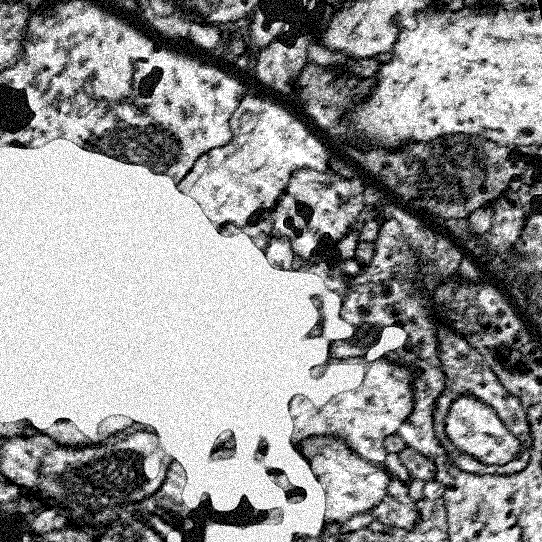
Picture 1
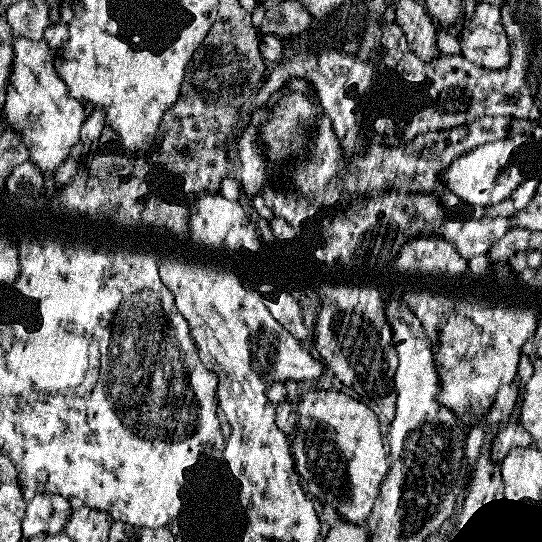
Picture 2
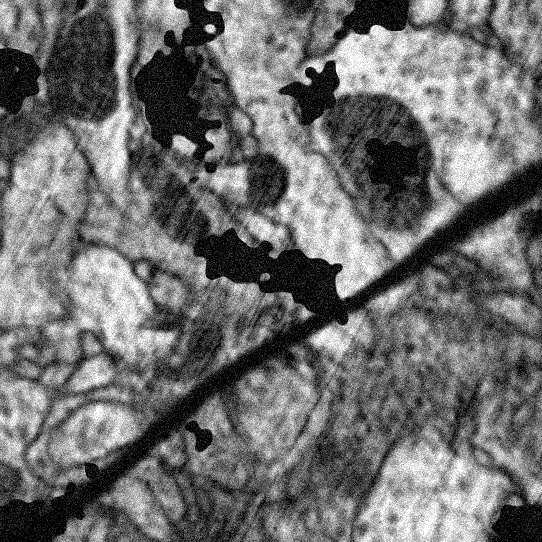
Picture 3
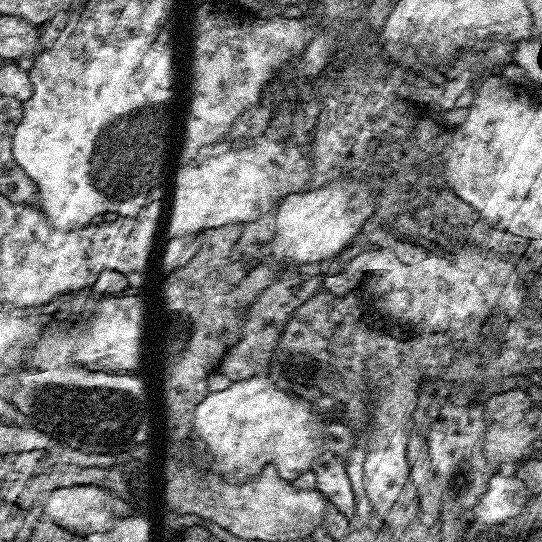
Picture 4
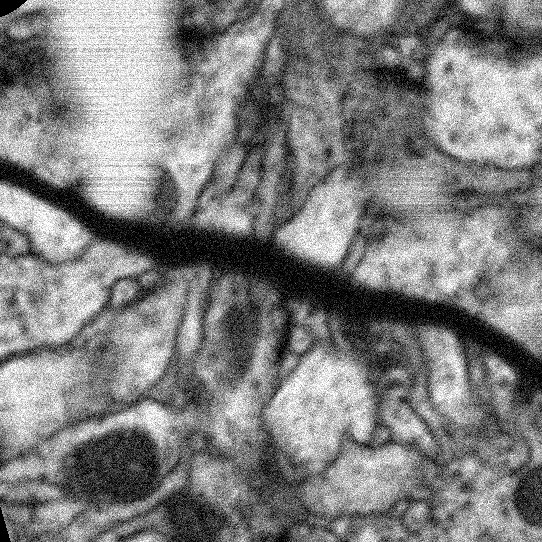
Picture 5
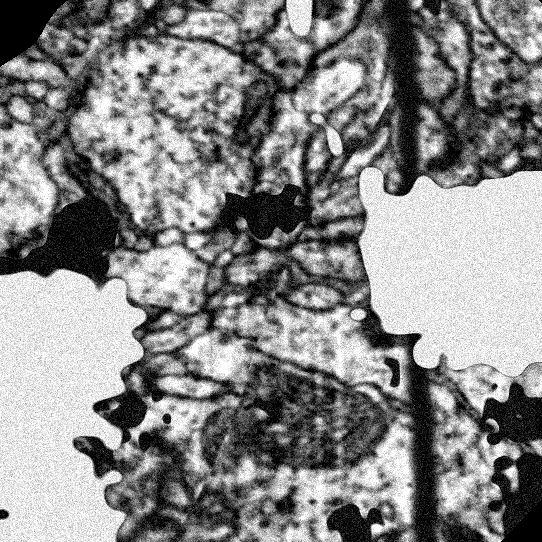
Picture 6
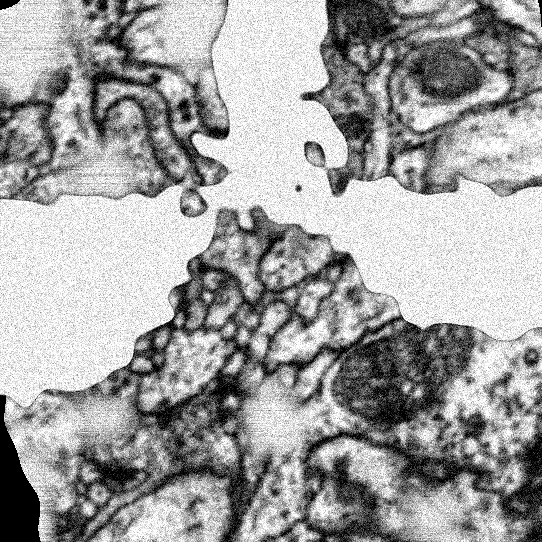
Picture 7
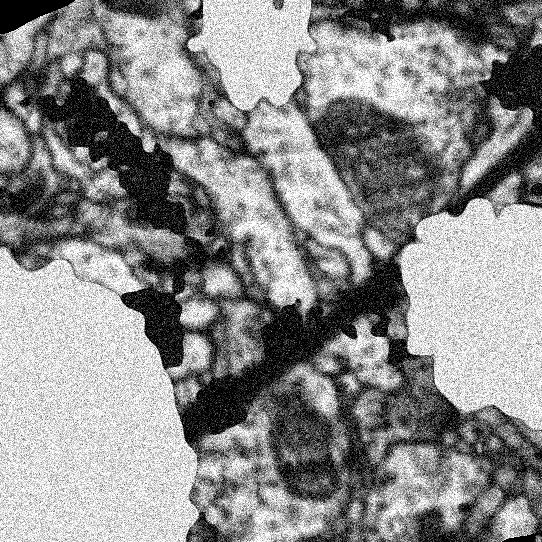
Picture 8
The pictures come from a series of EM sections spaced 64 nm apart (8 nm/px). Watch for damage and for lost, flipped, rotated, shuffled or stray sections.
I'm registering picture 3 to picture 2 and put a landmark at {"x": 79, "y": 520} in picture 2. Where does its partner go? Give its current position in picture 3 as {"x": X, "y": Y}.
{"x": 438, "y": 13}

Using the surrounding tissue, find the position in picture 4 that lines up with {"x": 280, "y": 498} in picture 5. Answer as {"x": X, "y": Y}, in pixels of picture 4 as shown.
{"x": 188, "y": 497}

